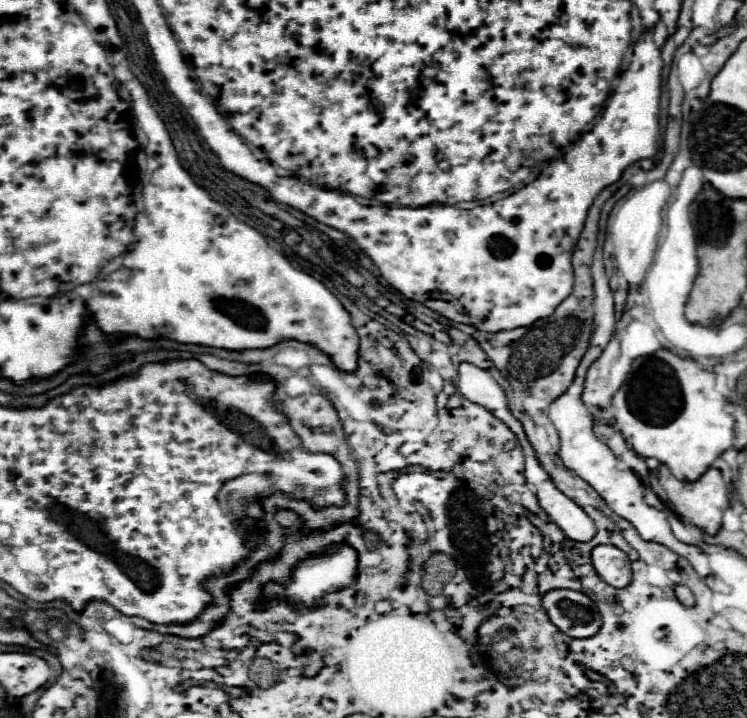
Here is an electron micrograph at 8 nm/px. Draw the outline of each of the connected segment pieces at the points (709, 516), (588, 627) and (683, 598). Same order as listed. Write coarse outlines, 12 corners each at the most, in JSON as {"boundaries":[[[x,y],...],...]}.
{"boundaries":[[[717,468],[695,482],[656,475],[677,517],[719,532],[729,490]],[[549,590],[541,604],[571,638],[601,628],[595,602],[583,592]],[[683,584],[675,586],[675,596],[681,604],[693,606],[691,590]]]}

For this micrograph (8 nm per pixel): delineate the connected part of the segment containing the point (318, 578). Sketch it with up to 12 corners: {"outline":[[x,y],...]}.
{"outline":[[339,546],[293,570],[285,586],[269,582],[263,600],[315,606],[327,590],[355,582],[357,552]]}

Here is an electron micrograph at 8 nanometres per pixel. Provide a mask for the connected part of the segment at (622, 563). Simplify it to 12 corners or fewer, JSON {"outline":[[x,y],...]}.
{"outline":[[595,546],[591,562],[609,586],[631,582],[631,562],[617,546]]}

